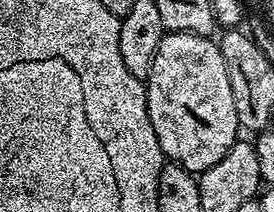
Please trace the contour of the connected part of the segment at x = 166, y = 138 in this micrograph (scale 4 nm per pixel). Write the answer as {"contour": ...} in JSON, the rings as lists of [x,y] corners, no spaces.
{"contour":[[[168,32],[164,35],[161,46],[157,46],[157,54],[153,58],[153,70],[149,70],[145,81],[147,89],[147,109],[149,110],[149,122],[153,122],[153,134],[157,134],[157,142],[161,146],[164,157],[172,164],[179,164],[185,170],[193,173],[201,173],[209,170],[213,162],[221,162],[225,154],[235,145],[240,135],[239,119],[237,118],[237,106],[233,98],[233,86],[229,86],[229,70],[225,70],[225,58],[221,58],[221,50],[214,39],[206,36],[194,36],[188,32]]]}

